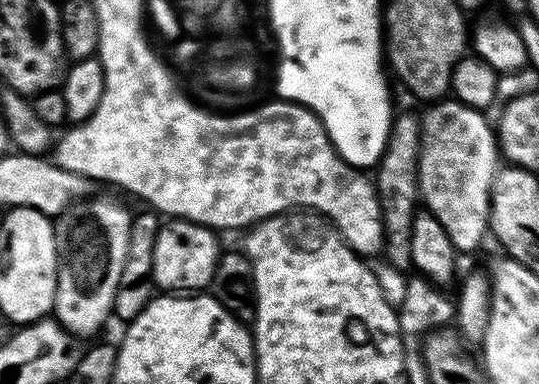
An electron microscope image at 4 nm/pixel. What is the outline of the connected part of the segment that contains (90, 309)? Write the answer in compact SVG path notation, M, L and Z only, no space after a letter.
M97 196L97 204L94 205L93 212L101 223L107 255L104 272L98 281L100 284L91 292L83 292L78 289L80 287L71 275L62 275L58 279L56 297L53 300L54 319L74 337L91 335L106 320L109 312L112 313L117 293L122 287L121 278L133 241L131 214L127 209L111 202L107 196Z

